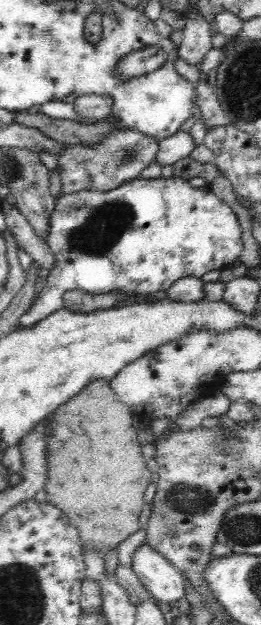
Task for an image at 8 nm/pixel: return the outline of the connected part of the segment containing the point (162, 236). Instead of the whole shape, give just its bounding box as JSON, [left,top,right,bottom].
[17,176,242,330]

